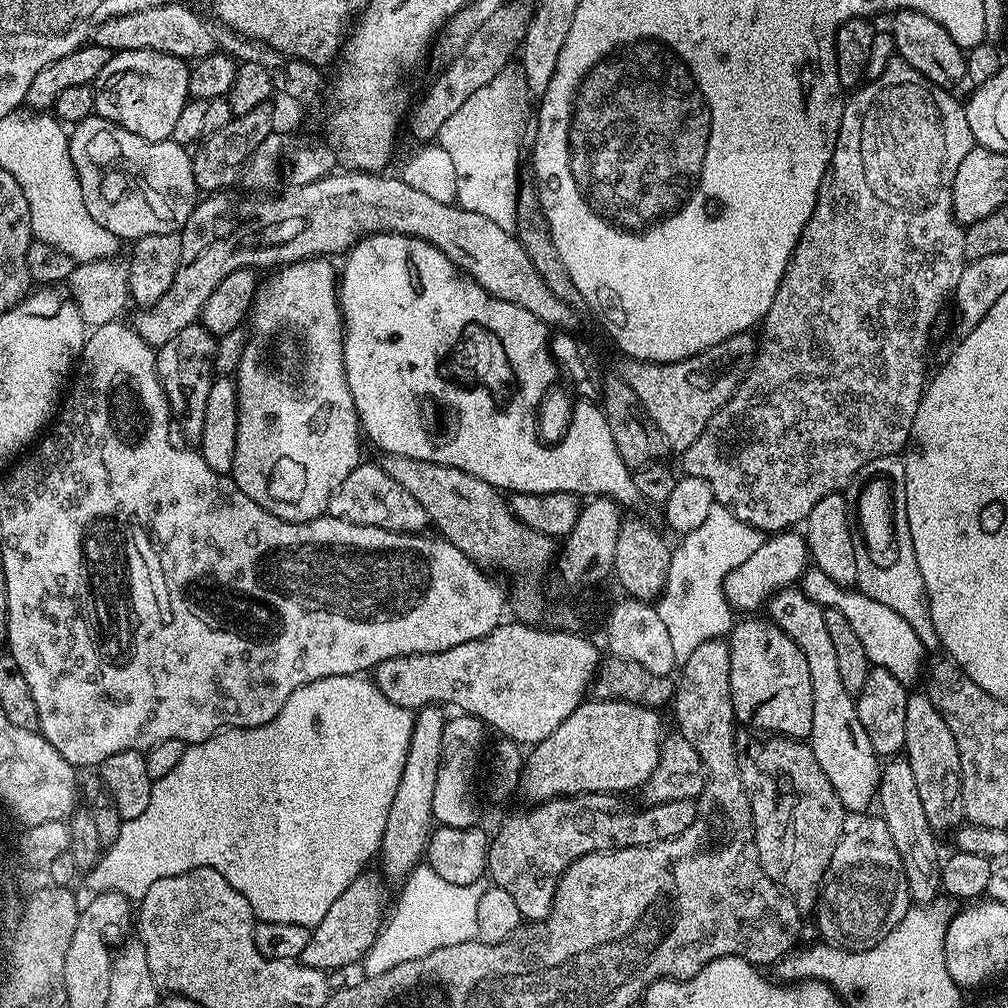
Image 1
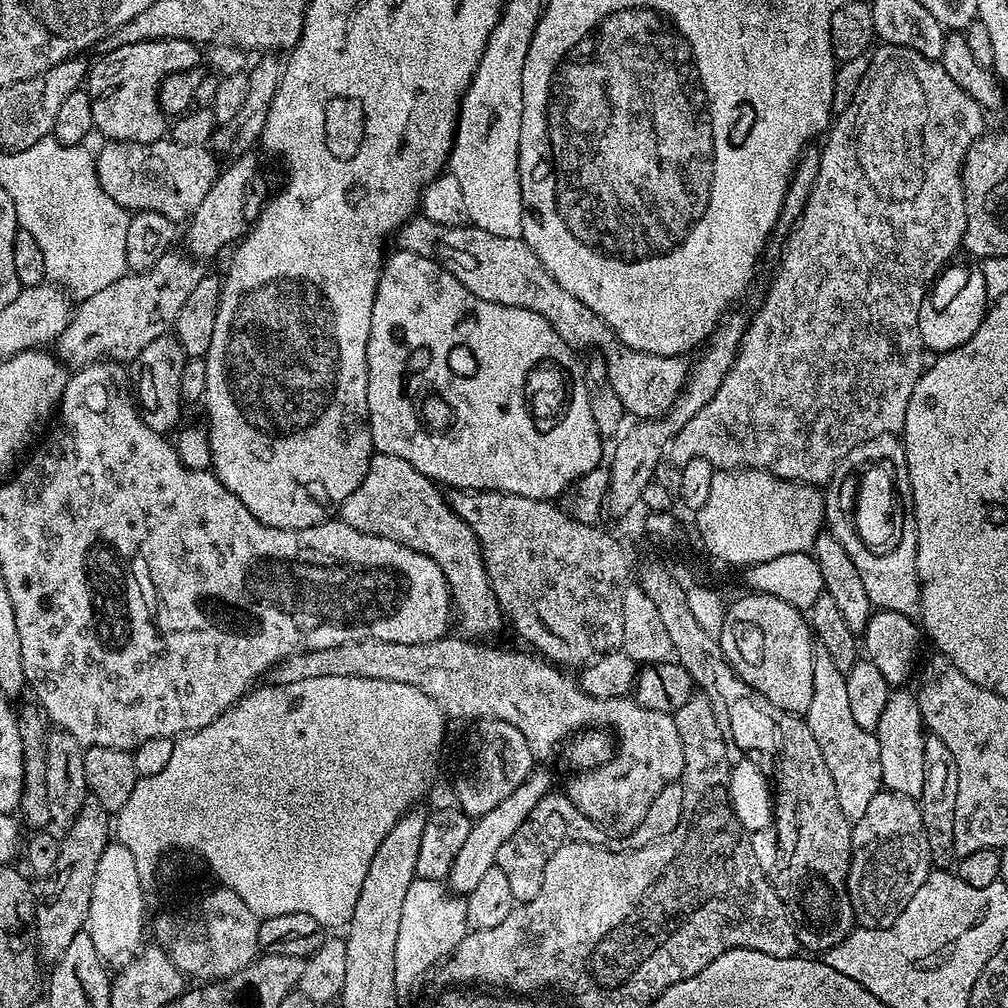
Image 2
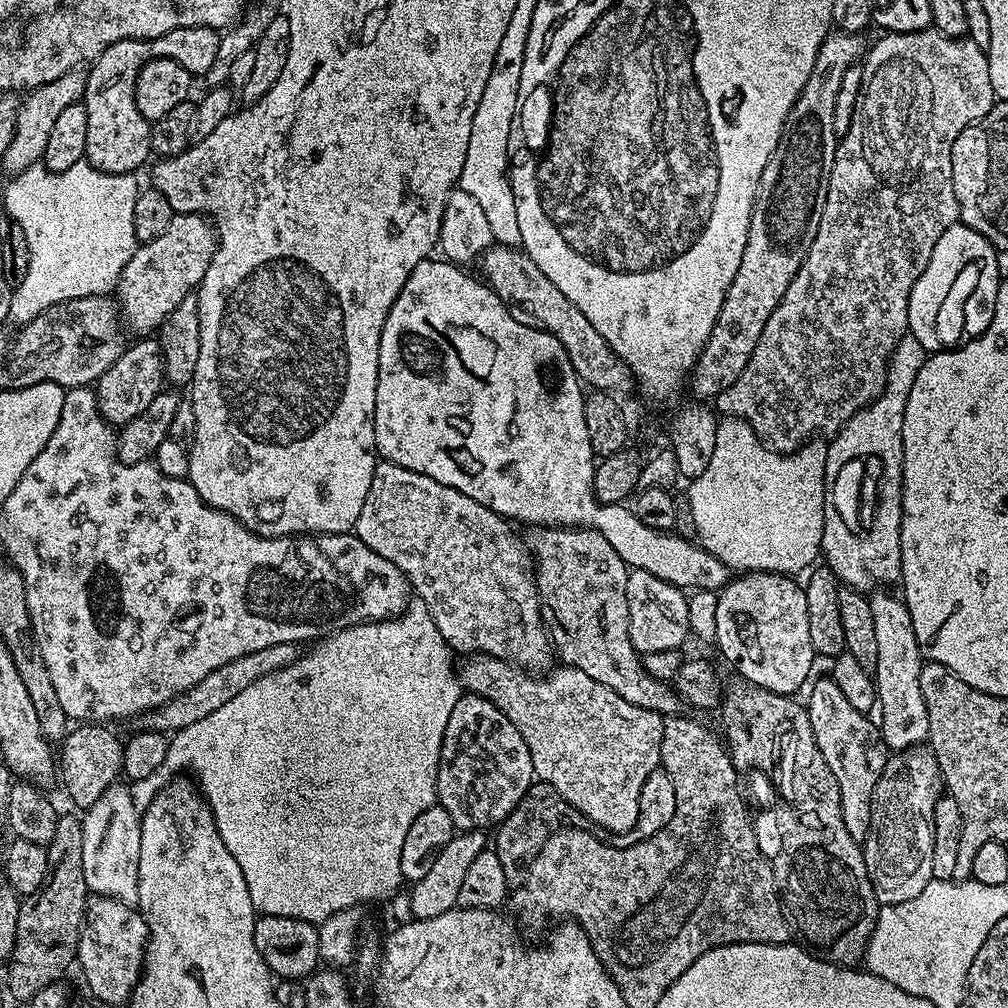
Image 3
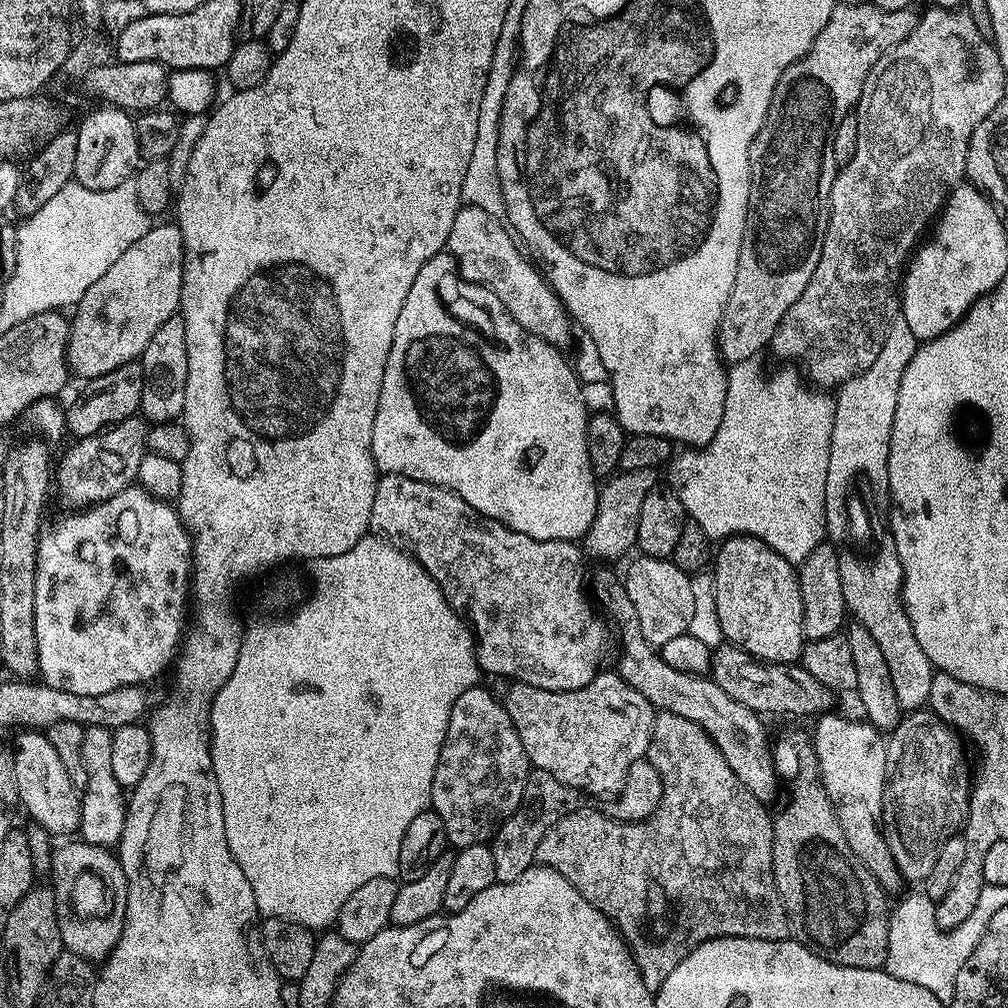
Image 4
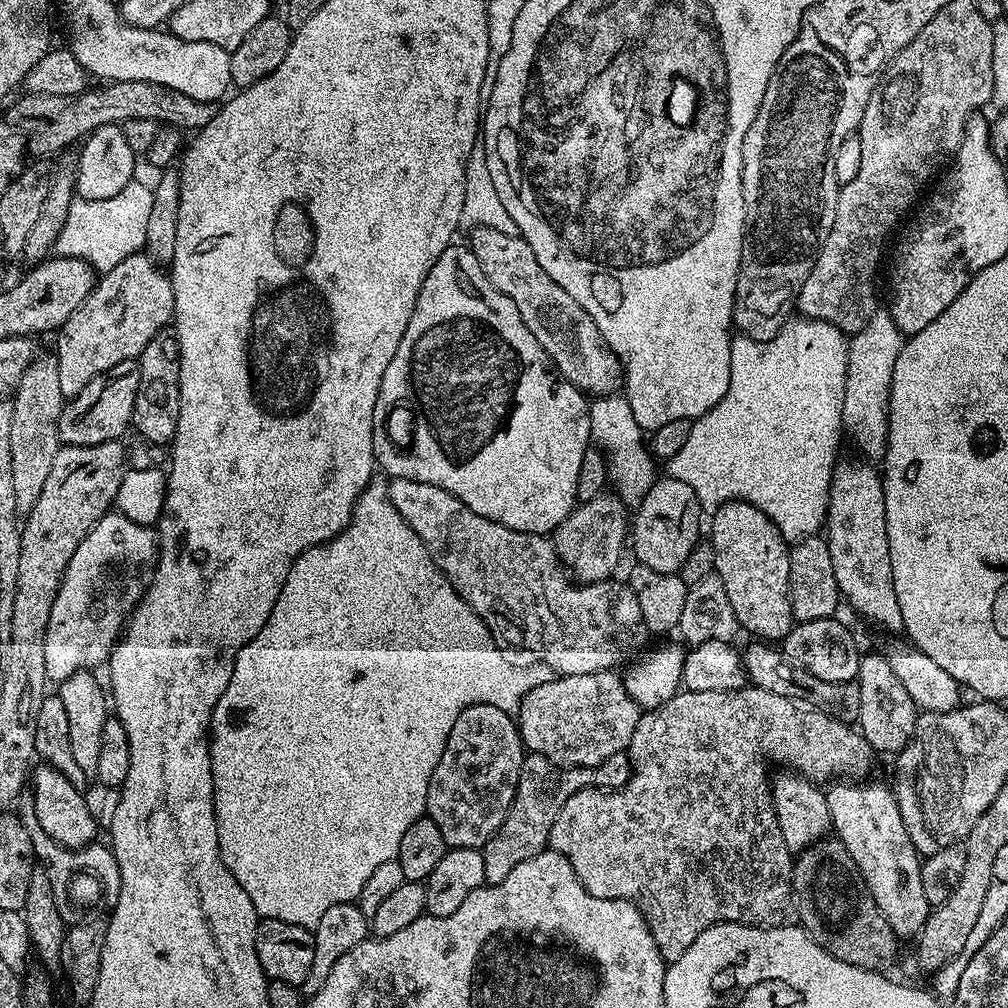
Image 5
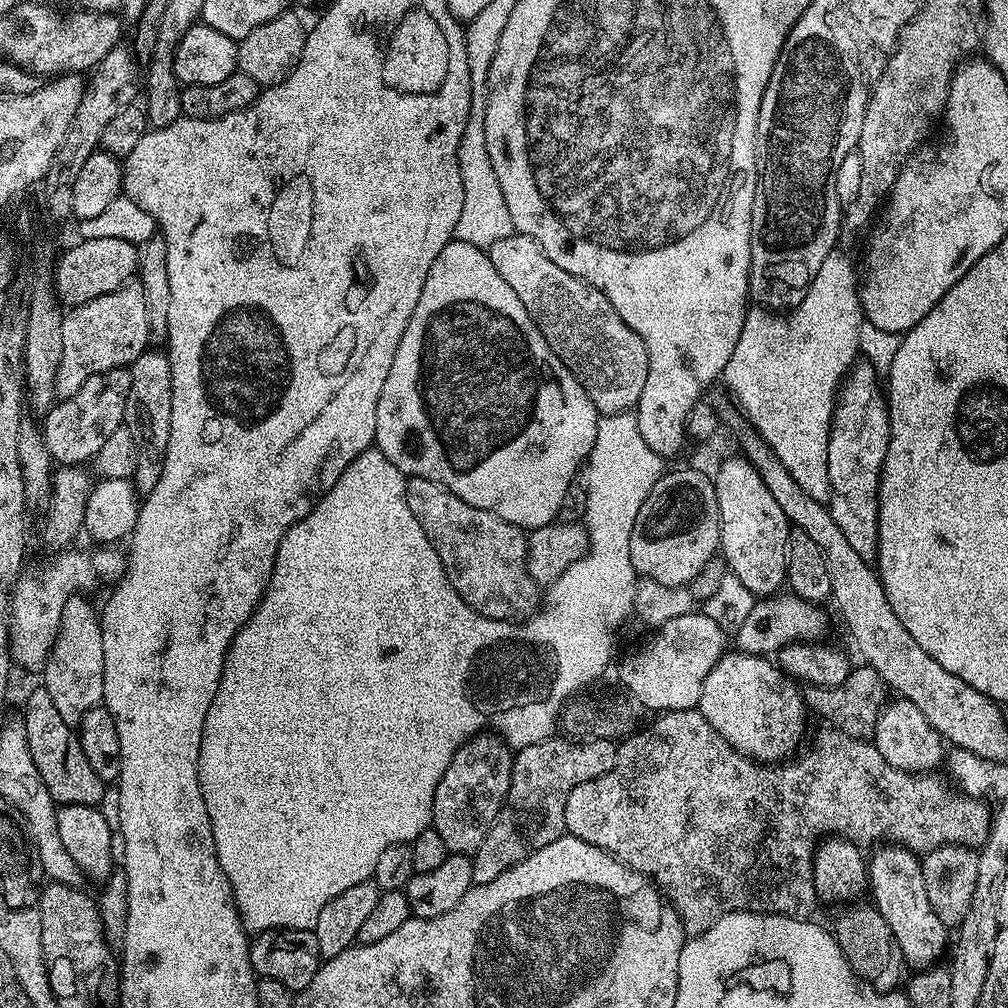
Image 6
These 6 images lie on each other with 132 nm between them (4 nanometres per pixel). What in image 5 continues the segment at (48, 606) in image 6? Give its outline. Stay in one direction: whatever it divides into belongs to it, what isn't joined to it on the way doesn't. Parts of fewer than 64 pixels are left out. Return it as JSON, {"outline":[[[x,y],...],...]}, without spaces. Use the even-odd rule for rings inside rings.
{"outline":[[[109,511],[96,523],[94,530],[86,534],[84,541],[74,550],[70,566],[66,566],[58,594],[54,598],[54,610],[50,610],[50,622],[46,626],[46,674],[48,680],[59,682],[85,670],[107,665],[108,656],[120,639],[124,625],[136,604],[144,597],[158,555],[158,536],[149,525],[130,522],[119,512]]]}

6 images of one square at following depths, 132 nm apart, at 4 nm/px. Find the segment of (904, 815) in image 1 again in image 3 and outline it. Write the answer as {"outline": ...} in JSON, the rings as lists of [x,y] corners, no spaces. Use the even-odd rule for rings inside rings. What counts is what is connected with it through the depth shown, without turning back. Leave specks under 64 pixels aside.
{"outline":[[[876,590],[868,596],[878,641],[878,662],[874,669],[876,702],[880,712],[878,727],[884,747],[892,752],[902,752],[927,741],[930,718],[926,714],[926,702],[922,699],[922,686],[918,686],[922,657],[918,638],[914,638],[914,622],[910,622],[910,610],[903,599],[888,592],[891,591]]]}

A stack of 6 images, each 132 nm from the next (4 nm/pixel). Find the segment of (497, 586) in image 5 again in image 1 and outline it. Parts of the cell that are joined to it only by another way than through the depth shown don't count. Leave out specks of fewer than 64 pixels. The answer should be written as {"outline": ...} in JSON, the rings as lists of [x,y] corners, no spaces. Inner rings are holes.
{"outline":[[[361,462],[354,470],[350,470],[350,474],[346,474],[339,490],[330,498],[327,515],[362,526],[413,534],[423,533],[430,524],[426,510],[422,510],[409,491],[390,474],[386,474],[386,470],[376,462]]]}

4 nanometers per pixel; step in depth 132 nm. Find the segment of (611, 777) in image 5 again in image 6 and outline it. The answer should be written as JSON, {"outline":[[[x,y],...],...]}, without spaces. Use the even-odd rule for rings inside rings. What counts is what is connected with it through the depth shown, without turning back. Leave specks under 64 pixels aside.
{"outline":[[[549,738],[519,749],[512,757],[510,790],[500,807],[498,818],[478,846],[472,857],[473,885],[494,882],[498,874],[506,874],[518,862],[530,854],[550,846],[558,837],[565,835],[564,811],[570,790],[582,782],[590,782],[610,766],[614,766],[616,744],[608,738]]]}

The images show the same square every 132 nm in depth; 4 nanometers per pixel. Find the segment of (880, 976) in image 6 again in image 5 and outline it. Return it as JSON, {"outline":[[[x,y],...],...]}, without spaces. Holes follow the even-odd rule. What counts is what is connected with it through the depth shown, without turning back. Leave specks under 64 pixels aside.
{"outline":[[[835,838],[816,841],[795,857],[792,865],[792,894],[799,927],[819,940],[834,958],[867,972],[883,973],[896,960],[896,931],[882,918],[878,902],[870,894],[854,858]],[[820,920],[828,924],[820,932]]]}

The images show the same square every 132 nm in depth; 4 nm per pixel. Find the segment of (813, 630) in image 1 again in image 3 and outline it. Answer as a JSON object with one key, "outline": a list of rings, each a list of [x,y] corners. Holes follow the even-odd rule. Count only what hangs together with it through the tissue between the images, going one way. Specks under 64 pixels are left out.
{"outline":[[[824,678],[814,684],[807,689],[809,692],[808,702],[806,701],[810,727],[814,730],[814,742],[818,742],[818,750],[822,750],[826,766],[830,766],[834,778],[838,778],[842,822],[846,822],[850,838],[863,842],[870,830],[874,786],[878,786],[878,778],[886,766],[890,752],[884,747],[879,727],[873,721],[871,724],[865,713],[850,706],[849,700],[842,695],[842,690],[838,690],[832,679]]]}

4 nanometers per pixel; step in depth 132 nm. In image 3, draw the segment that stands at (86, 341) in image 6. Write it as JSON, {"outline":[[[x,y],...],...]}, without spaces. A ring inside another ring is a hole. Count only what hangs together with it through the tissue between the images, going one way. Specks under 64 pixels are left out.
{"outline":[[[196,212],[173,214],[170,226],[166,226],[163,234],[137,247],[114,285],[123,327],[129,333],[155,333],[170,310],[174,310],[182,298],[193,295],[199,288],[215,249],[216,234],[213,225],[205,217]]]}

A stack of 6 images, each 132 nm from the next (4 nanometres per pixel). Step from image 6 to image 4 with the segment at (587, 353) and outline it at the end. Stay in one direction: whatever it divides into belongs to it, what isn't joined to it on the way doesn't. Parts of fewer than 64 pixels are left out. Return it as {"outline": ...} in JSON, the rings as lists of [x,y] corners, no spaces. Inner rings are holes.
{"outline":[[[464,204],[454,218],[454,226],[450,226],[447,251],[456,257],[459,271],[475,278],[484,287],[490,289],[502,302],[502,306],[506,306],[506,310],[514,318],[514,322],[518,322],[524,327],[525,332],[542,338],[547,344],[552,344],[558,349],[567,349],[567,344],[572,340],[572,328],[574,329],[568,310],[551,284],[544,279],[544,273],[522,251],[517,237],[509,231],[501,217],[486,214],[486,210],[478,210],[478,206],[473,204]]]}

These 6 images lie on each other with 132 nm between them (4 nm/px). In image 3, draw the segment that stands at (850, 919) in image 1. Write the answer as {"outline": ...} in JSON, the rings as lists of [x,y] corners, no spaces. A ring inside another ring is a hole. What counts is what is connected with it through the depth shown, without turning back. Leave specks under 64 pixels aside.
{"outline":[[[905,748],[889,755],[878,786],[874,786],[870,830],[862,842],[866,874],[874,886],[876,901],[882,906],[910,902],[933,880],[934,806],[944,791],[931,748]]]}

